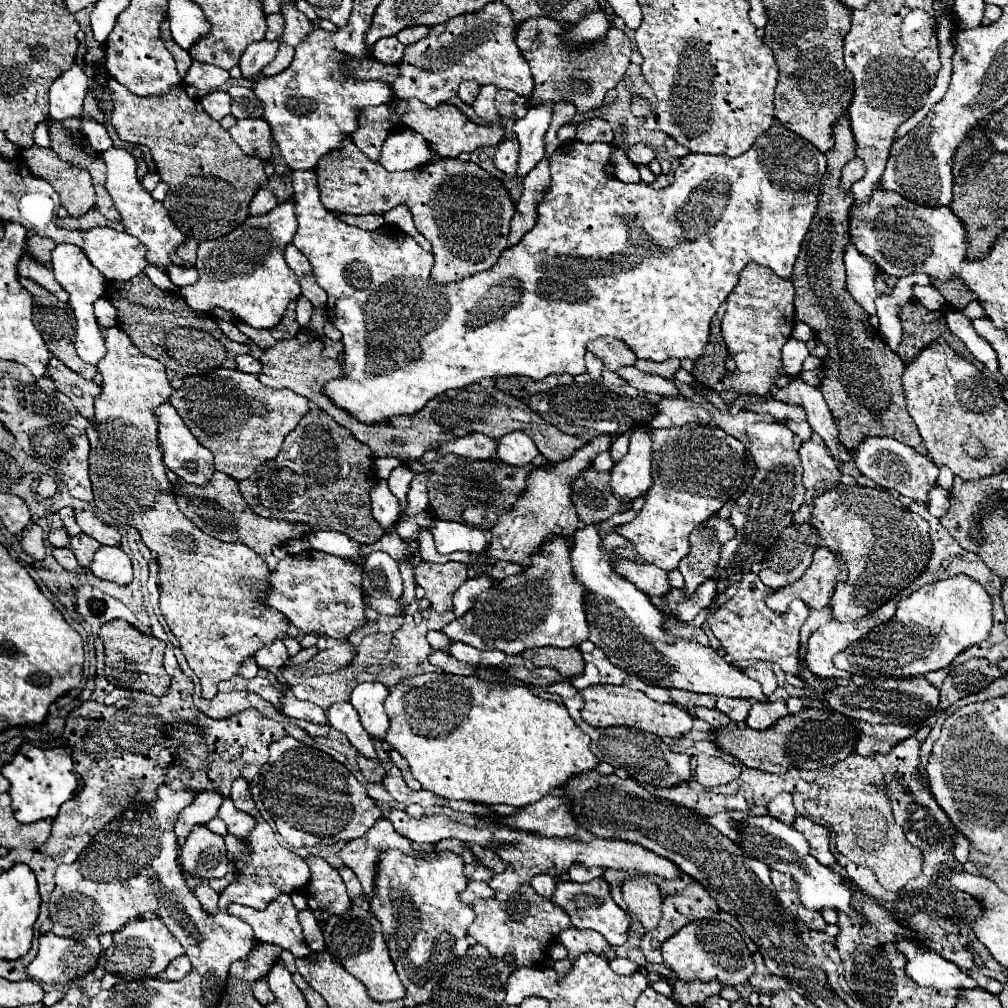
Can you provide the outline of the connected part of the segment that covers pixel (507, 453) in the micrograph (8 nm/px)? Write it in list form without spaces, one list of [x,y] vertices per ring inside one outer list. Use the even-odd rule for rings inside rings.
[[[524,431],[508,433],[498,439],[498,457],[506,465],[528,465],[538,453],[538,447]]]

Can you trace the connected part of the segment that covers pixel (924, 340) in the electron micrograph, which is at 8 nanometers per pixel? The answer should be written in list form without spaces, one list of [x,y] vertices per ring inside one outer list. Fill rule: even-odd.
[[[912,299],[902,309],[902,327],[904,339],[900,343],[898,355],[906,365],[912,363],[918,357],[918,353],[932,345],[936,339],[944,339],[960,357],[974,363],[980,371],[984,371],[984,365],[976,361],[976,357],[964,347],[964,343],[948,329],[944,311],[930,311],[920,301]]]

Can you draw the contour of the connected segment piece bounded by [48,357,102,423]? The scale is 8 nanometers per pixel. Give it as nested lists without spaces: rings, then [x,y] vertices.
[[[52,357],[48,363],[48,375],[54,379],[56,389],[72,399],[80,415],[94,423],[94,399],[100,395],[102,389],[94,381],[86,381],[84,377],[68,369],[56,357]]]

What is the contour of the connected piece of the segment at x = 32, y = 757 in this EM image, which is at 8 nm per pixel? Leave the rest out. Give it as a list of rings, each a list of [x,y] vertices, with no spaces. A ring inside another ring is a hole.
[[[24,743],[14,759],[2,767],[2,775],[10,781],[10,797],[14,817],[20,823],[34,823],[40,819],[54,819],[60,805],[74,797],[80,787],[80,777],[72,765],[72,749],[56,747],[56,749],[38,749],[30,743]]]

